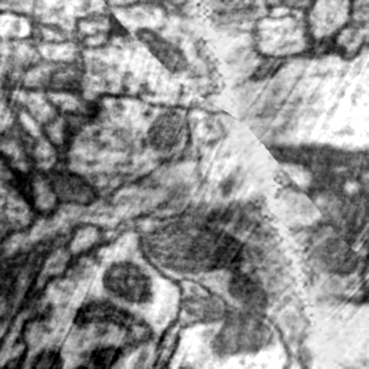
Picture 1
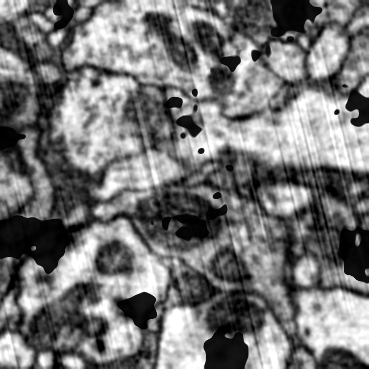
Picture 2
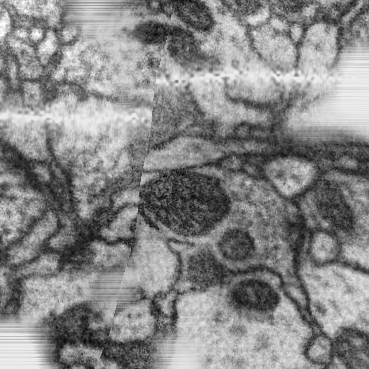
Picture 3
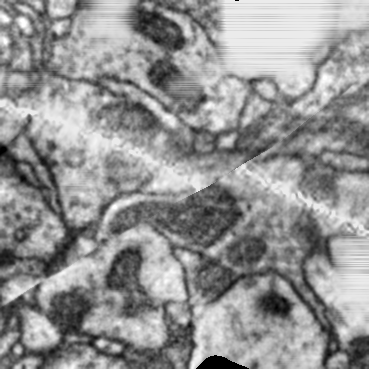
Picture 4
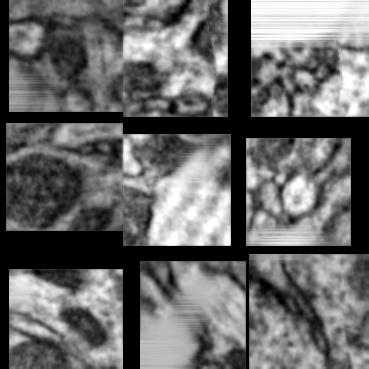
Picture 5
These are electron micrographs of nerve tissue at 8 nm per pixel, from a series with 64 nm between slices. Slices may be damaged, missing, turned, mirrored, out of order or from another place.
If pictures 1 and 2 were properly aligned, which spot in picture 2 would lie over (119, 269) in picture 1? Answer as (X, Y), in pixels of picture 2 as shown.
(116, 244)

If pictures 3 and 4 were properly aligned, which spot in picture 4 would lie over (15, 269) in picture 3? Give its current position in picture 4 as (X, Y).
(0, 266)

